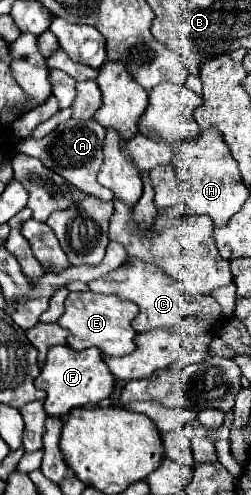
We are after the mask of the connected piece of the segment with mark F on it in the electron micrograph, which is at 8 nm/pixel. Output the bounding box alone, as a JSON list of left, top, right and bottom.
[35,345,115,417]

